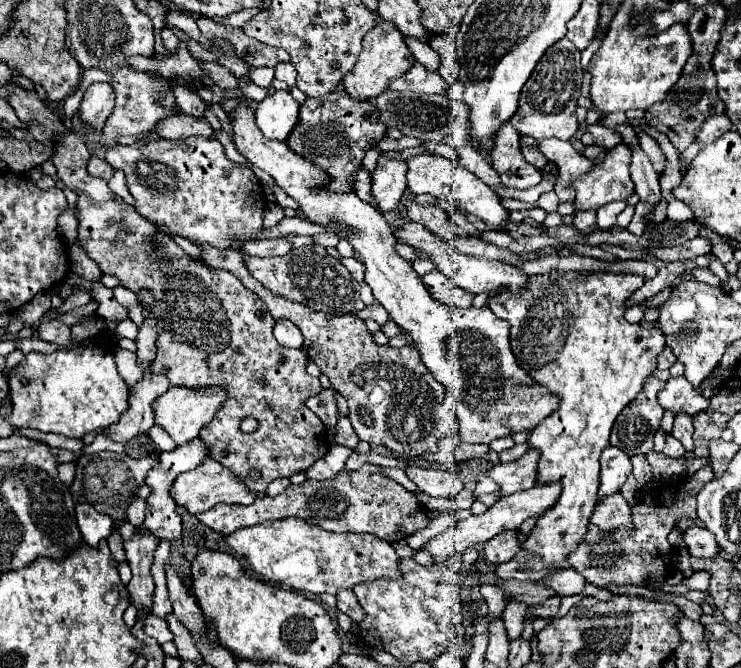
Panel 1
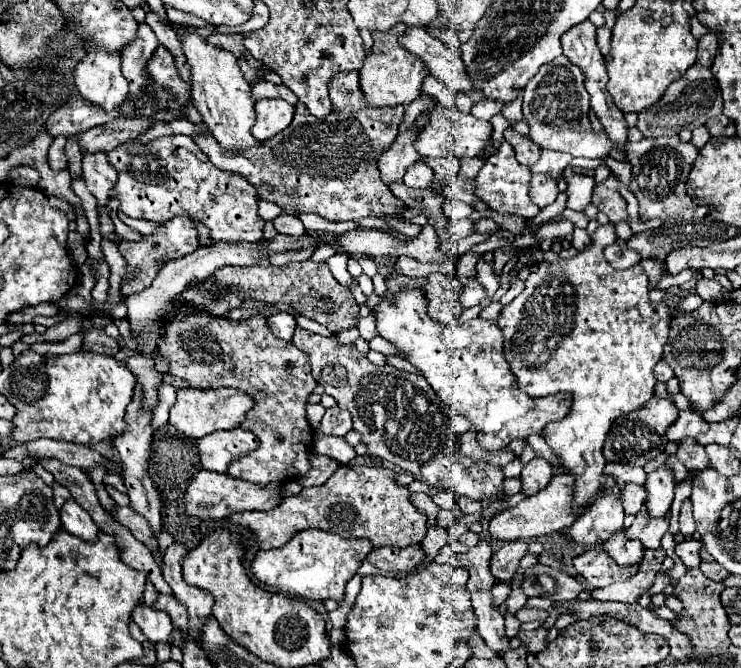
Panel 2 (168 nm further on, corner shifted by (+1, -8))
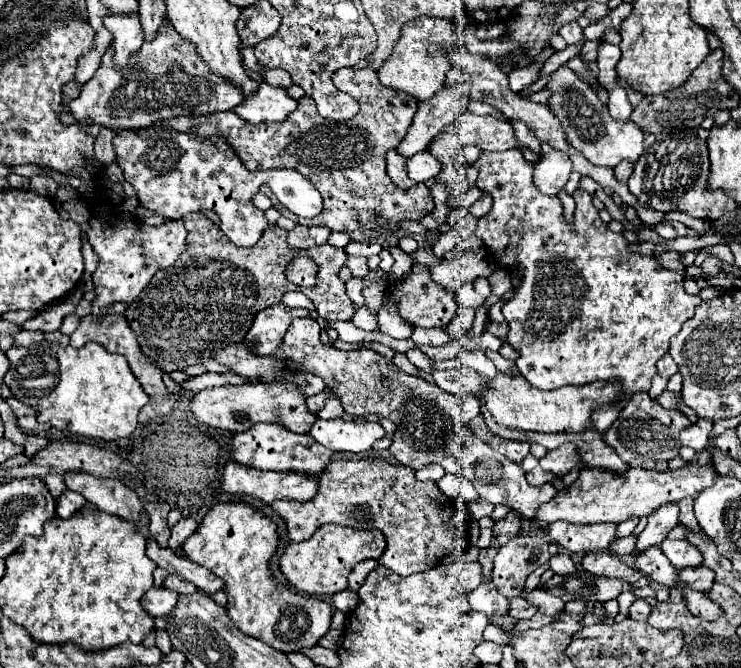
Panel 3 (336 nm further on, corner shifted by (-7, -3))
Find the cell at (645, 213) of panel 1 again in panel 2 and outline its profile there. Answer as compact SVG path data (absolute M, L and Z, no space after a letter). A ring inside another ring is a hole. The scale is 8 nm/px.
M677 134L673 136L657 136L657 138L643 138L639 142L627 142L627 156L631 162L631 182L629 190L635 194L639 202L639 214L647 214L659 220L689 220L689 218L703 218L709 214L707 206L697 206L687 194L685 182L691 166L697 158L697 148L691 142L681 142Z

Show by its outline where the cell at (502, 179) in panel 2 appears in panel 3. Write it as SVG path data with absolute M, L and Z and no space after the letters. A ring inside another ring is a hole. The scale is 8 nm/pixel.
M519 149L483 153L475 165L479 167L477 187L493 197L493 207L489 215L479 219L475 235L483 239L495 263L523 269L523 285L515 291L515 297L503 305L503 315L509 323L507 341L519 353L515 365L533 387L545 391L591 381L619 381L623 385L623 397L605 403L591 413L593 429L599 435L605 435L629 403L631 395L637 391L649 391L651 379L657 375L655 363L669 351L669 339L693 317L701 297L685 293L683 277L663 269L655 257L631 253L625 237L613 233L609 225L603 225L599 211L591 203L593 197L585 189L575 191L575 219L565 223L561 219L561 201L535 189L533 165L525 161Z

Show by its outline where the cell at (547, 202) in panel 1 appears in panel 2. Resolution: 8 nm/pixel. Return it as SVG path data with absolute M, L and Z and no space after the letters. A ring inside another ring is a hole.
M533 174L531 176L529 196L539 208L553 204L557 194L559 194L559 190L557 190L557 180L553 174Z

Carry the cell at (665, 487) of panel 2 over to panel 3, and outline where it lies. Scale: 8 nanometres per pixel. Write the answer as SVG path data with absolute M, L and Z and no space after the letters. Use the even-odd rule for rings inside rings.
M665 503L659 509L655 509L651 515L647 515L647 527L637 537L637 547L633 553L641 553L643 549L651 545L659 545L667 533L679 523L679 505L677 503Z

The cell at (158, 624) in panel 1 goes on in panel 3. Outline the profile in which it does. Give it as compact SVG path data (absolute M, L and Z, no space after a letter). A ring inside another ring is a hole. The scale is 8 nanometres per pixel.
M153 587L143 595L141 605L153 617L155 629L167 629L167 625L173 623L171 615L177 605L177 599L179 599L179 595L175 595L173 591L167 591L163 587L161 589Z

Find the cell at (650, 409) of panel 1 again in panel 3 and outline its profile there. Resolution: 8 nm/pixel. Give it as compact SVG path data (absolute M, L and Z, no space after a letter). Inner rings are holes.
M635 393L623 413L619 413L617 421L611 425L611 429L603 435L605 443L617 451L617 455L631 463L637 457L643 459L655 459L655 461L669 461L679 451L679 431L691 425L685 413L679 409L665 409L655 399L651 399L647 393Z

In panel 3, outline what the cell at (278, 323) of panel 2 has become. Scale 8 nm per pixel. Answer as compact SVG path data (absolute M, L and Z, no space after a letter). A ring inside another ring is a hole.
M283 303L267 307L255 317L255 321L245 337L245 343L251 345L251 351L255 351L255 353L259 351L259 355L273 353L283 343L283 337L289 329L291 321L295 317L305 317L305 315L309 315L307 309L291 309Z

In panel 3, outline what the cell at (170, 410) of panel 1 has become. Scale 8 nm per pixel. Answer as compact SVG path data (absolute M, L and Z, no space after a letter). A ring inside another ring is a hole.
M271 381L271 383L243 383L243 385L225 385L225 387L213 387L203 389L195 393L191 399L189 411L199 423L205 423L209 427L227 429L227 431L243 431L259 421L275 421L283 423L287 429L295 433L309 433L311 425L315 423L315 415L309 413L305 405L305 395L299 393L297 385L283 383L283 381Z

